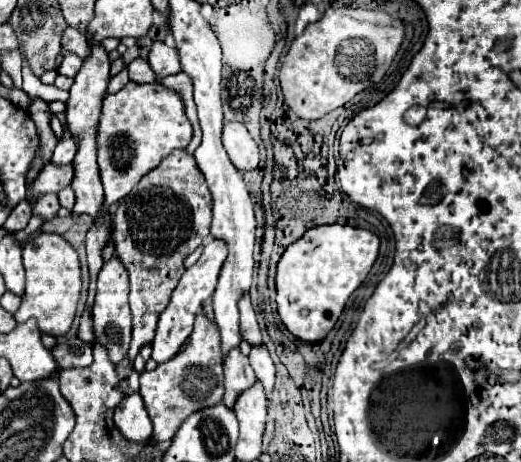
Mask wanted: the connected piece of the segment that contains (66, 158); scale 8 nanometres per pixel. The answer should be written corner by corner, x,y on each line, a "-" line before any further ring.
74,136
58,142
56,150
54,150
54,156
52,156
52,162
56,164
68,164
74,160
76,156
76,150
78,150
78,140

